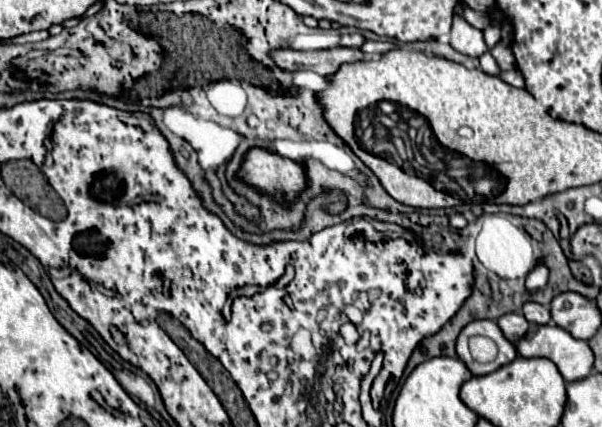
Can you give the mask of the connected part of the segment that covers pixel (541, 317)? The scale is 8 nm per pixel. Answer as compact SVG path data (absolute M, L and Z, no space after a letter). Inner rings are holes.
M529 301L529 303L523 305L523 315L525 315L525 319L529 323L535 323L535 325L549 325L551 323L549 311L543 305L533 303L533 301Z

